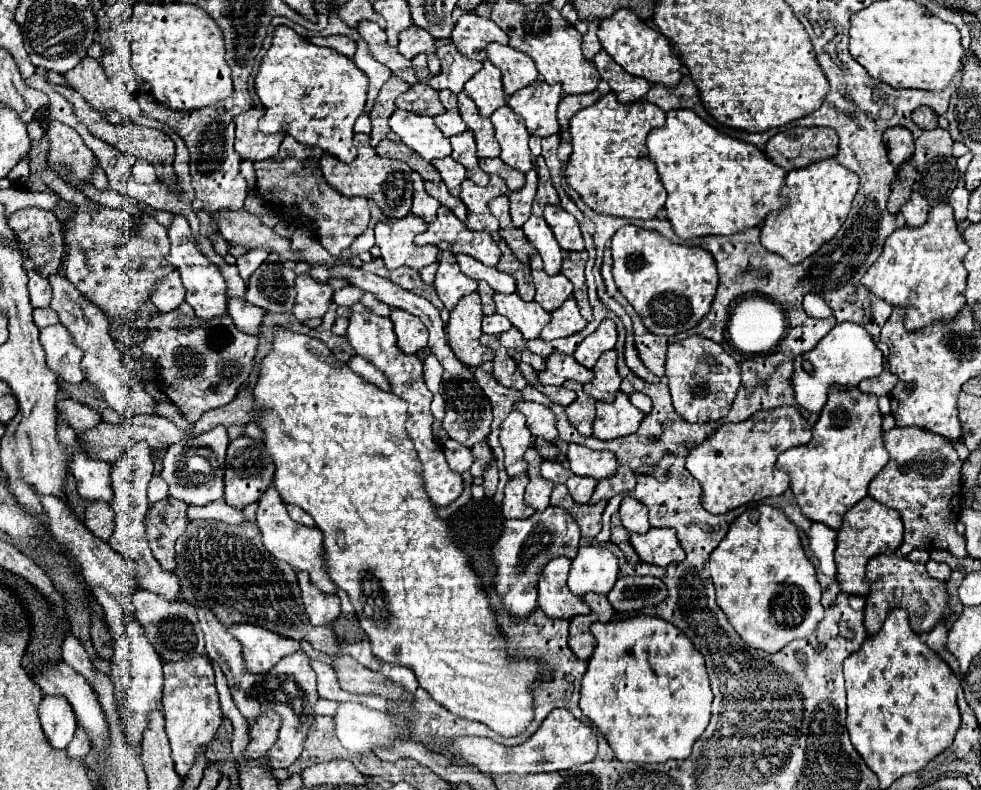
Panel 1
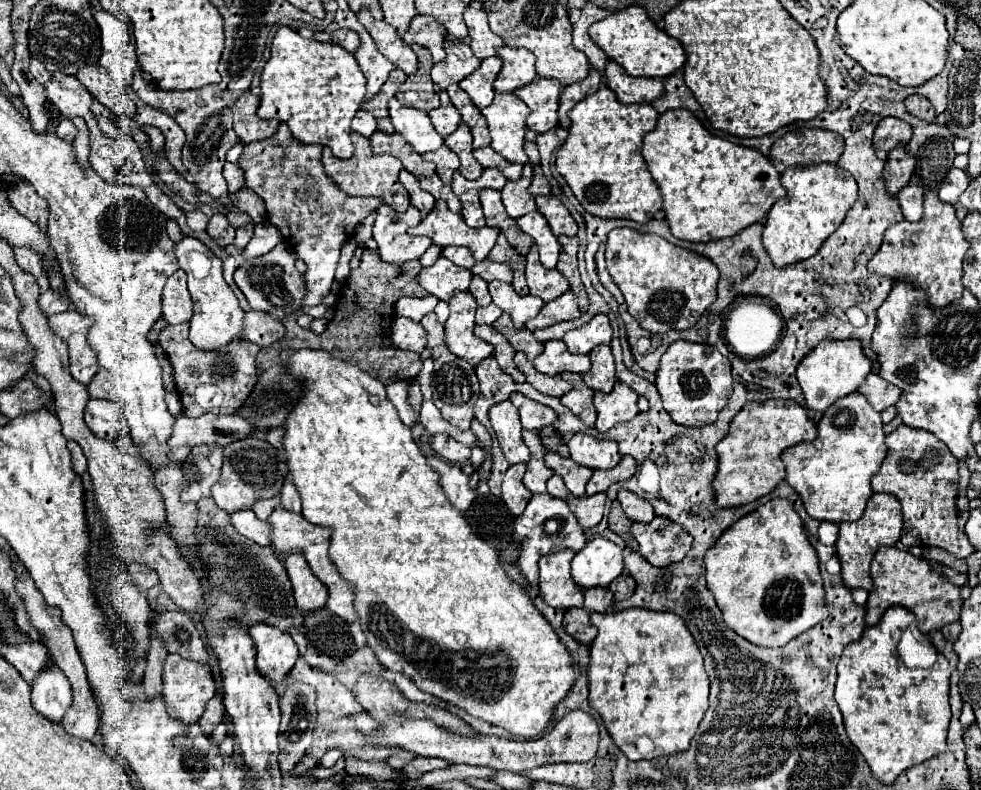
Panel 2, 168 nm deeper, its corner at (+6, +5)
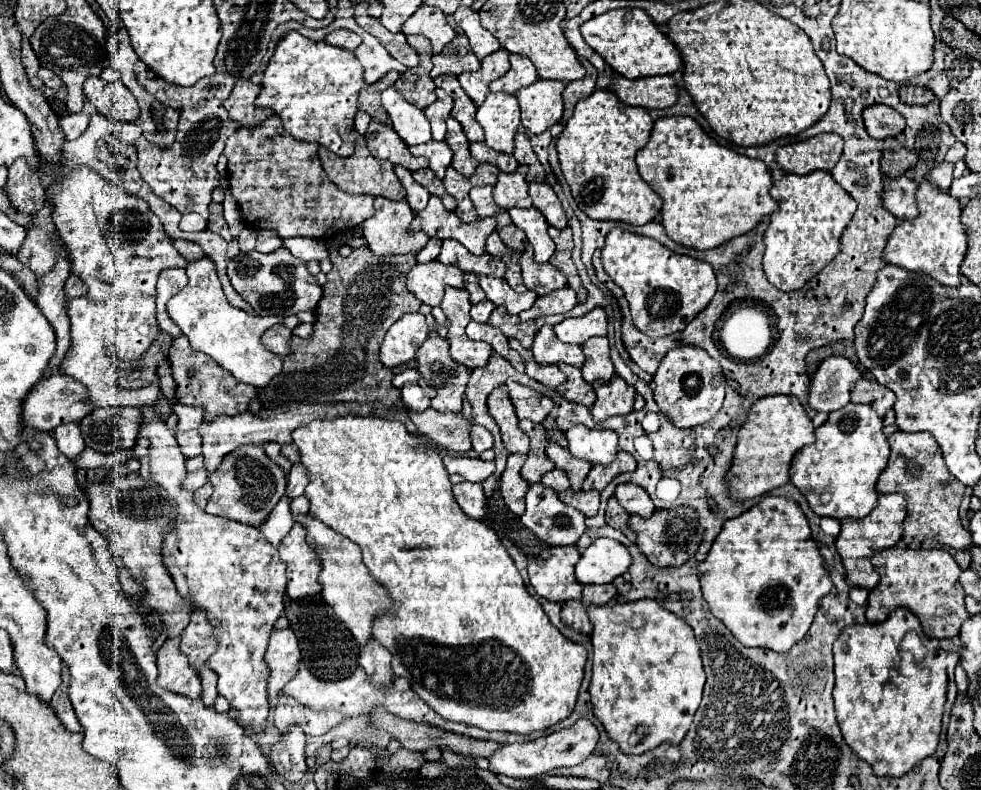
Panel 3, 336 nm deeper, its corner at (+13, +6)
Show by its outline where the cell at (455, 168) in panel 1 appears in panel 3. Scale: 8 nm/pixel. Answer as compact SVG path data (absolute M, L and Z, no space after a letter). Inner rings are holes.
M429 141L429 143L423 143L423 145L413 145L409 147L409 151L413 155L423 155L429 159L429 169L433 169L435 177L437 179L443 179L445 175L445 169L451 165L451 149L445 141Z

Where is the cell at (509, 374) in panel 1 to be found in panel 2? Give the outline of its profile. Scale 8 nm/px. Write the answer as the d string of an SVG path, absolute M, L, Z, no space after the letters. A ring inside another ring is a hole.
M476 326L476 334L484 340L488 340L494 346L494 356L496 356L498 364L502 366L502 370L506 374L510 374L514 378L514 382L524 382L526 380L524 374L514 364L514 354L516 354L514 348L510 346L510 342L500 332L496 332L490 326Z

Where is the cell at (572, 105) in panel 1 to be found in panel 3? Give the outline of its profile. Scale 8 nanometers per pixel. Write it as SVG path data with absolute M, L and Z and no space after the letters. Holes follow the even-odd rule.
M579 59L581 65L587 69L587 75L579 81L573 81L573 83L567 83L565 91L563 91L563 101L565 101L565 113L571 113L575 103L579 99L585 99L589 97L593 91L595 91L595 79L597 79L597 71L595 67L587 61L587 59Z

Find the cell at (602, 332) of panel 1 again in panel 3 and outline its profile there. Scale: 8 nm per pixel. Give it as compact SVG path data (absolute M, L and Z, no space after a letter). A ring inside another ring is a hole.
M595 307L593 311L589 311L583 317L561 321L553 329L555 329L555 335L559 337L559 341L583 345L589 337L607 335L607 315L601 307Z

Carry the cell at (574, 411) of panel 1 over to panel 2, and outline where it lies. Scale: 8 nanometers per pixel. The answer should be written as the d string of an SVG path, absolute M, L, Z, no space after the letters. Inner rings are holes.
M564 372L562 378L574 384L574 388L560 398L562 404L568 406L568 408L570 408L580 420L584 420L586 424L594 424L594 422L596 422L596 408L594 408L594 404L592 404L594 390L584 384L584 380L582 380L580 374Z

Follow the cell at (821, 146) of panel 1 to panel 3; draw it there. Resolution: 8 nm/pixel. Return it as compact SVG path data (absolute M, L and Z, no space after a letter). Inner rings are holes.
M821 133L805 141L787 143L777 149L775 161L785 173L807 175L823 169L831 171L843 153L843 139L835 133Z

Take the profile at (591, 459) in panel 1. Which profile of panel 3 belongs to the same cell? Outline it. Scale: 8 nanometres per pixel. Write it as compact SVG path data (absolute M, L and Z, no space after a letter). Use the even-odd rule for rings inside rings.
M573 425L565 433L569 441L569 451L577 459L585 459L593 465L609 465L617 455L617 433L607 429L587 429L583 425Z

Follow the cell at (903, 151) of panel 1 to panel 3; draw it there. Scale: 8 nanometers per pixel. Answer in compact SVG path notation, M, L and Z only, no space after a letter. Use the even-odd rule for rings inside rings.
M871 105L863 111L865 129L873 139L897 137L905 129L905 119L893 109L885 105Z

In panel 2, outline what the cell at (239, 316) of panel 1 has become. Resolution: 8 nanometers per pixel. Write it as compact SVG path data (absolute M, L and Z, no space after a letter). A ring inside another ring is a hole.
M250 310L246 314L244 338L250 340L250 342L254 342L254 344L258 344L260 348L270 346L270 344L282 340L284 332L286 332L284 324L282 322L278 324L278 320L272 318L270 314L266 314L266 312L254 312L254 310Z

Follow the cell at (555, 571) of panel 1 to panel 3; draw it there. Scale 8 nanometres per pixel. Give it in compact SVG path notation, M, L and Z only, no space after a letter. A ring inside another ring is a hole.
M545 547L529 563L529 581L537 595L549 601L565 603L579 599L583 585L575 579L575 563L579 559L577 547Z

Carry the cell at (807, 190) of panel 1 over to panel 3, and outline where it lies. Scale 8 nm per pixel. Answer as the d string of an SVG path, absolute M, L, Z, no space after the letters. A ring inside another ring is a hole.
M815 171L809 175L787 173L773 183L771 197L779 203L779 211L771 213L769 229L763 235L763 269L777 289L795 291L837 255L839 237L857 205L855 199L837 185L829 171Z

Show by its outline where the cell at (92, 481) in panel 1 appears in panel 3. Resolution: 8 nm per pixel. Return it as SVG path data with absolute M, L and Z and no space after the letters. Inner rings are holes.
M67 423L67 425L59 425L55 431L53 431L55 439L57 439L57 447L63 455L67 455L69 459L77 459L83 449L85 449L85 443L83 443L83 437L81 437L81 431L79 431L79 425L77 423Z

